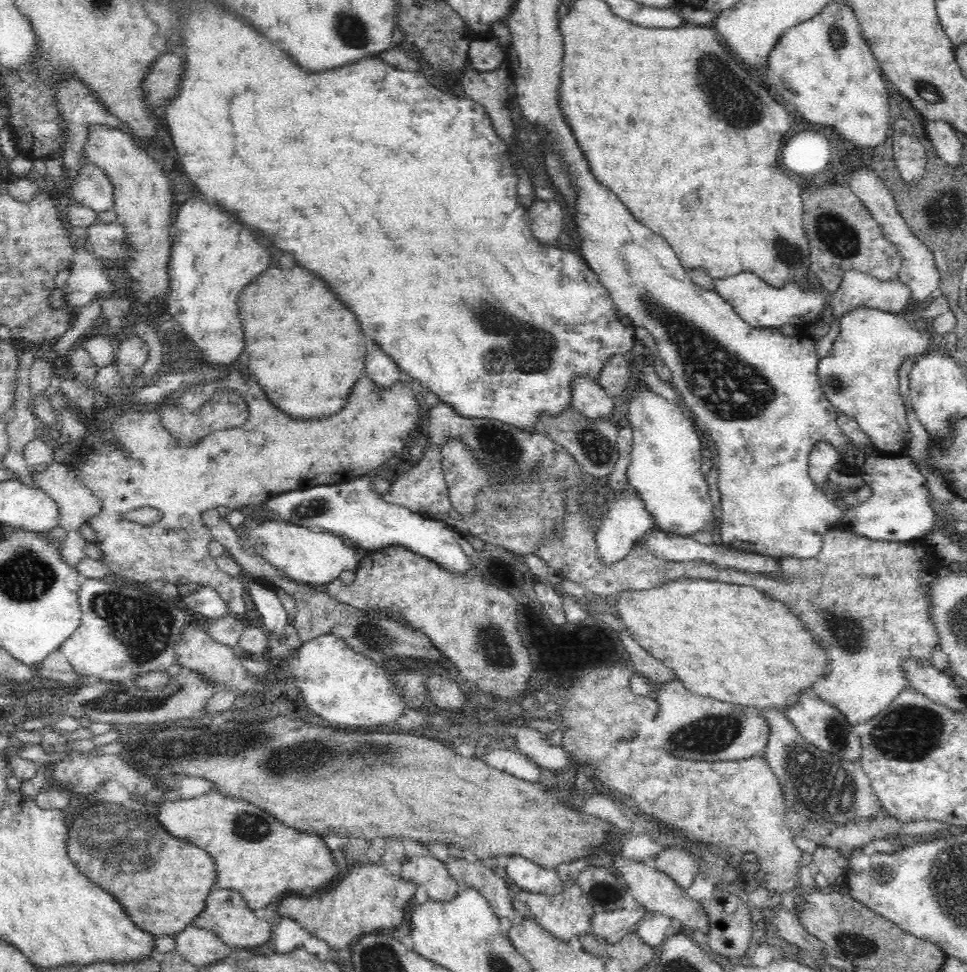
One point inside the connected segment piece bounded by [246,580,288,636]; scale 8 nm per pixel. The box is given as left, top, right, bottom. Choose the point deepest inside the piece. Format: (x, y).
(268, 605)

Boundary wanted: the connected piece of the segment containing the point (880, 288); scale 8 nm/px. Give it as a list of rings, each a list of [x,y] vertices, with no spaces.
[[[850,270],[843,274],[843,282],[840,288],[834,292],[832,306],[832,321],[830,323],[830,331],[821,339],[816,341],[816,353],[819,358],[824,358],[832,350],[836,338],[840,332],[840,319],[847,312],[858,307],[875,308],[890,313],[902,313],[906,310],[906,306],[910,304],[912,298],[912,291],[908,289],[908,285],[903,284],[899,279],[896,280],[878,280],[856,270]]]

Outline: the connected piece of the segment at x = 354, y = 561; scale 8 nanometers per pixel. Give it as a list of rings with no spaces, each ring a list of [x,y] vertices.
[[[268,520],[258,528],[250,530],[245,542],[256,554],[275,566],[284,577],[287,576],[308,586],[328,584],[339,578],[340,572],[344,570],[355,573],[363,554],[359,548],[345,541],[343,537],[330,532],[318,533],[303,526],[290,526],[274,520]]]

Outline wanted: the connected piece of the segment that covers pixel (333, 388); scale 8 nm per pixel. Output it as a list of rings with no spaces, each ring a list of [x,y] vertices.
[[[298,266],[290,270],[270,268],[262,272],[244,288],[238,306],[244,324],[246,352],[250,356],[249,374],[264,388],[268,400],[296,420],[320,420],[338,414],[346,406],[352,386],[362,378],[365,369],[366,336],[354,314],[334,298],[322,280]]]

